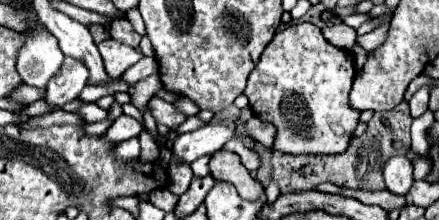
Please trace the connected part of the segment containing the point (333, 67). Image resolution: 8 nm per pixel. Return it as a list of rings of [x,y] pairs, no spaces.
[[[296,23],[278,31],[264,49],[258,65],[254,67],[244,95],[250,99],[250,107],[258,119],[276,127],[276,139],[272,149],[288,155],[338,155],[348,149],[352,133],[360,123],[360,111],[348,107],[348,95],[356,77],[354,57],[346,49],[338,49],[326,41],[322,31],[312,23]]]

